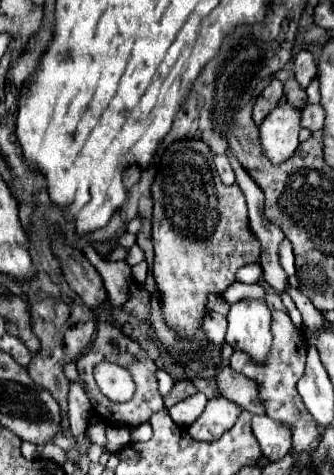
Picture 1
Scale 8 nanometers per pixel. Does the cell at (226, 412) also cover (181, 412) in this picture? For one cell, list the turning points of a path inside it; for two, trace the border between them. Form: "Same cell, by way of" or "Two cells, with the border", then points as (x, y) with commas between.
Two cells, with the border (187, 429), (200, 418), (209, 400)

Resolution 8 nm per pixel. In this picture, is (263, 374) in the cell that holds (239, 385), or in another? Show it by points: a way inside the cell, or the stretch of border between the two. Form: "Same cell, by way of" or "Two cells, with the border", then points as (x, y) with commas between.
Two cells, with the border (230, 366), (237, 373), (242, 373), (245, 377), (252, 379), (259, 385), (259, 400), (265, 407), (265, 417)

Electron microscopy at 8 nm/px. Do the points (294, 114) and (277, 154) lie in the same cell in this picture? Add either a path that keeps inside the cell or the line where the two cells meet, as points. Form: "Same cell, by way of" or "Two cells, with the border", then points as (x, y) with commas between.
Same cell, by way of (286, 137)

